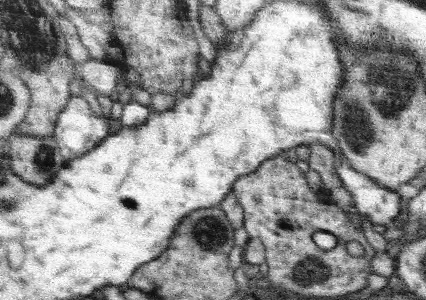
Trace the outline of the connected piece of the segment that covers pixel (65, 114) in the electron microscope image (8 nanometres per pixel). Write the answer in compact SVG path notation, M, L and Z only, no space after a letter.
M74 96L61 113L54 137L70 161L95 150L110 133L112 127L108 118L99 117L86 99Z

